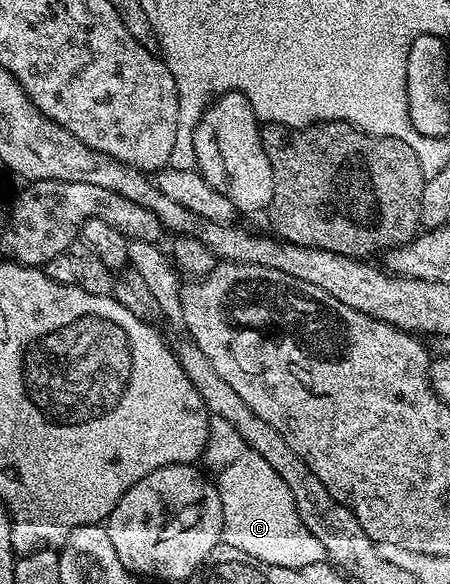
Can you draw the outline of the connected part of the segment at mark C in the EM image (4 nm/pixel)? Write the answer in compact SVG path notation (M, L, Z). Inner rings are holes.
M245 451L238 462L226 466L218 476L220 501L222 502L222 518L224 519L224 534L222 537L225 545L233 548L233 553L247 558L252 562L259 562L264 566L273 568L305 568L311 564L321 563L325 559L325 552L318 539L299 520L295 509L294 498L286 486L286 482L274 472L266 459L256 452Z

